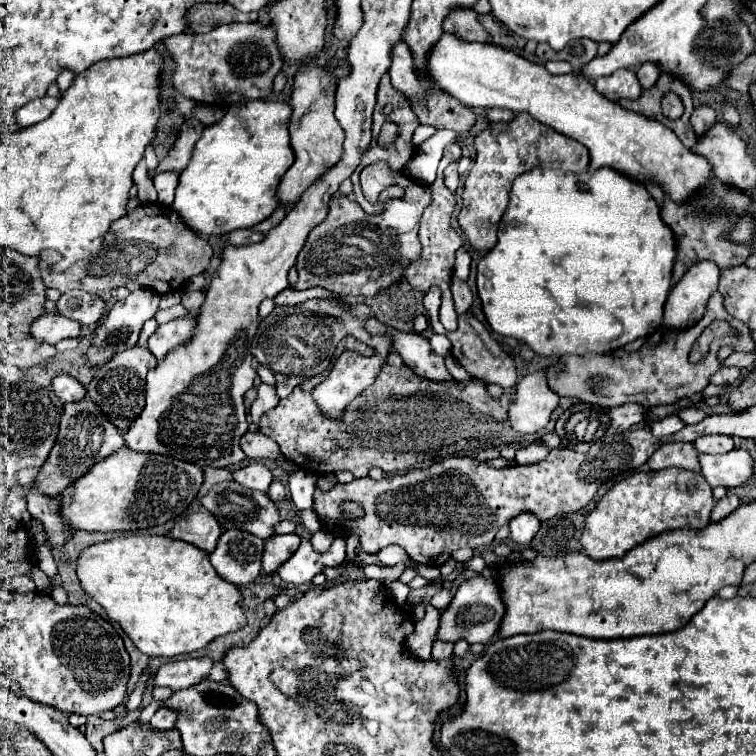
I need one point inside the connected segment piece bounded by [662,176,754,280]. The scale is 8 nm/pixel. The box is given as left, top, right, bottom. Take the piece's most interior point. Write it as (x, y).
(701, 225)

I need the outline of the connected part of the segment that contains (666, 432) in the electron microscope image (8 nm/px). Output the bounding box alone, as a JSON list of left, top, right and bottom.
[650,414,686,438]

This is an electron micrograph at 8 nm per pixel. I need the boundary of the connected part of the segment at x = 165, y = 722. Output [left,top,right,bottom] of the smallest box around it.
[150,708,176,730]

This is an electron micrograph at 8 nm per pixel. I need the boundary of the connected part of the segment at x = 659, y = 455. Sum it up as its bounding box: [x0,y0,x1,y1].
[646,442,700,472]

